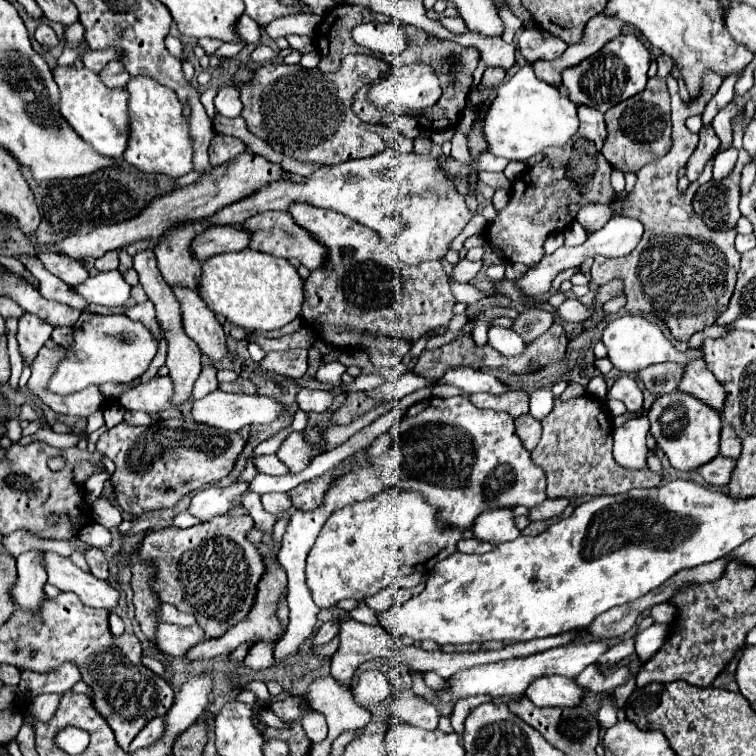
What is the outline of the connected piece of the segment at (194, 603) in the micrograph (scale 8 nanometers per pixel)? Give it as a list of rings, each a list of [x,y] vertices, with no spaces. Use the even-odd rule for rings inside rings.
[[[216,516],[210,522],[192,528],[164,528],[144,536],[140,550],[114,554],[116,566],[130,568],[132,556],[150,560],[156,566],[152,592],[160,602],[174,604],[180,612],[192,612],[206,636],[222,636],[230,626],[238,624],[252,608],[256,584],[264,574],[260,554],[254,544],[248,544],[246,534],[254,524],[250,516]]]

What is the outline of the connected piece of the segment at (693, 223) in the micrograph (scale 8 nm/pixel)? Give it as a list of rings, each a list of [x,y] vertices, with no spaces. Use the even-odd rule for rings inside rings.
[[[708,70],[702,76],[702,94],[696,96],[696,100],[690,98],[684,102],[678,94],[672,96],[672,146],[662,158],[648,162],[636,172],[638,180],[634,190],[624,200],[624,208],[614,214],[640,220],[644,224],[642,242],[634,248],[634,252],[622,258],[596,256],[590,268],[590,276],[596,286],[604,286],[614,278],[624,282],[626,312],[650,312],[658,316],[668,324],[672,336],[684,342],[688,342],[694,332],[716,324],[716,318],[730,302],[740,268],[740,254],[734,248],[734,240],[726,240],[726,232],[708,228],[704,220],[692,210],[692,196],[696,188],[712,178],[712,162],[705,166],[698,182],[690,184],[686,192],[678,192],[678,170],[688,162],[698,144],[698,134],[692,134],[686,128],[686,118],[702,114],[720,84],[722,78]],[[680,236],[706,242],[680,242]]]

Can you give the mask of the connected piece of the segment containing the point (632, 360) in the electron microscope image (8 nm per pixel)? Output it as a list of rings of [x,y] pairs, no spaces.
[[[624,314],[620,318],[610,320],[606,324],[604,332],[602,332],[602,342],[604,342],[606,350],[608,350],[610,362],[620,372],[638,372],[638,370],[642,370],[646,366],[662,364],[662,362],[684,364],[684,360],[692,360],[692,356],[702,356],[700,350],[678,352],[672,346],[672,342],[662,334],[662,330],[658,328],[658,324],[646,320],[644,316],[638,316],[638,314]]]

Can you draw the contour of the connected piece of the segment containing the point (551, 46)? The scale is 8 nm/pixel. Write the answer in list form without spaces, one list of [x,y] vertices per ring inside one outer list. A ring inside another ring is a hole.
[[[534,28],[534,30],[524,30],[520,34],[518,48],[526,62],[536,62],[536,60],[558,58],[568,48],[568,44],[542,28]]]

